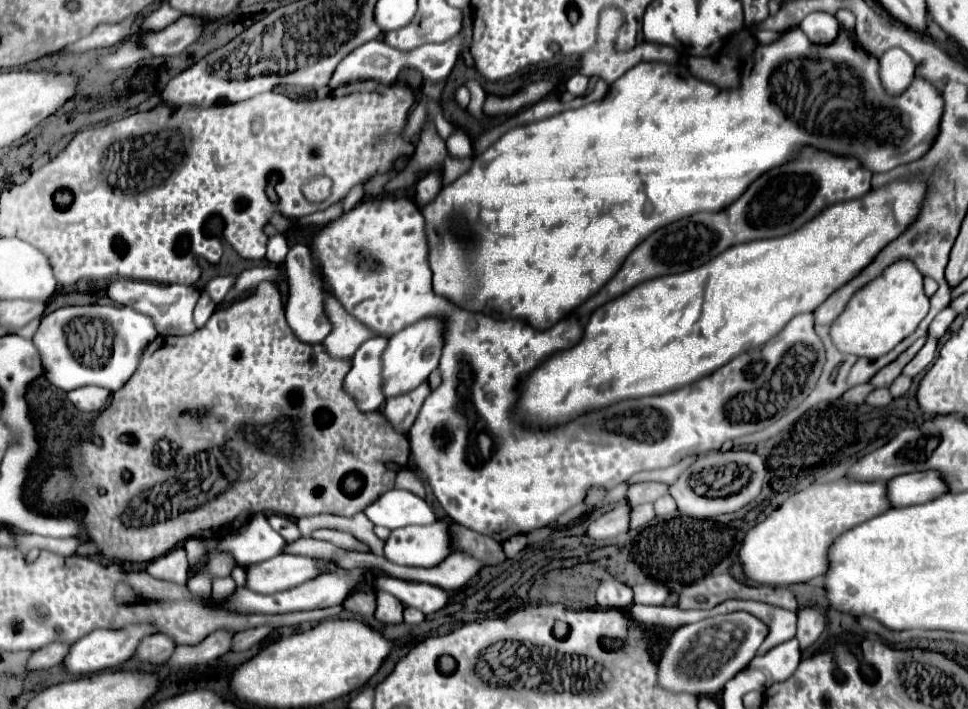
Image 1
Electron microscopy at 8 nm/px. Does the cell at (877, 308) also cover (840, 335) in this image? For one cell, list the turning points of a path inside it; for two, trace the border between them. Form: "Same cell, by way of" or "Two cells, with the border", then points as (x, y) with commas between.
Same cell, by way of (871, 320)

